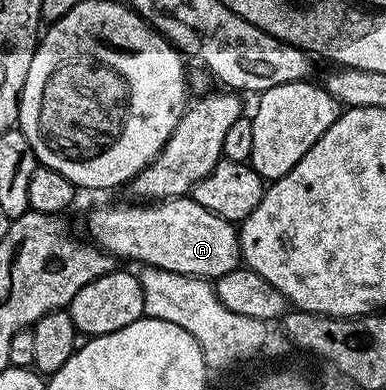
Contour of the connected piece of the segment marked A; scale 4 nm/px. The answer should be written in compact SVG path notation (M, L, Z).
M189 196L156 202L128 202L97 208L89 216L88 239L115 258L138 260L138 265L200 276L210 282L242 263L241 238L234 221L203 210Z

